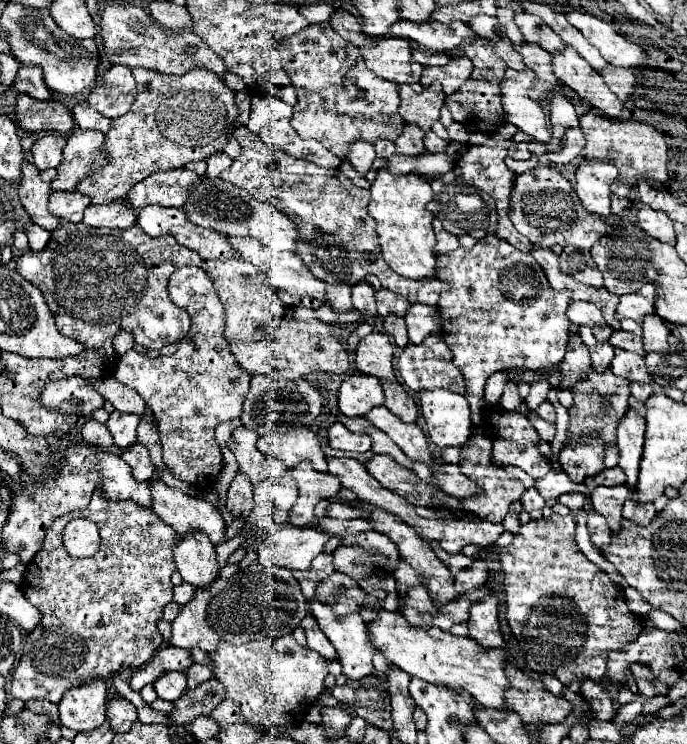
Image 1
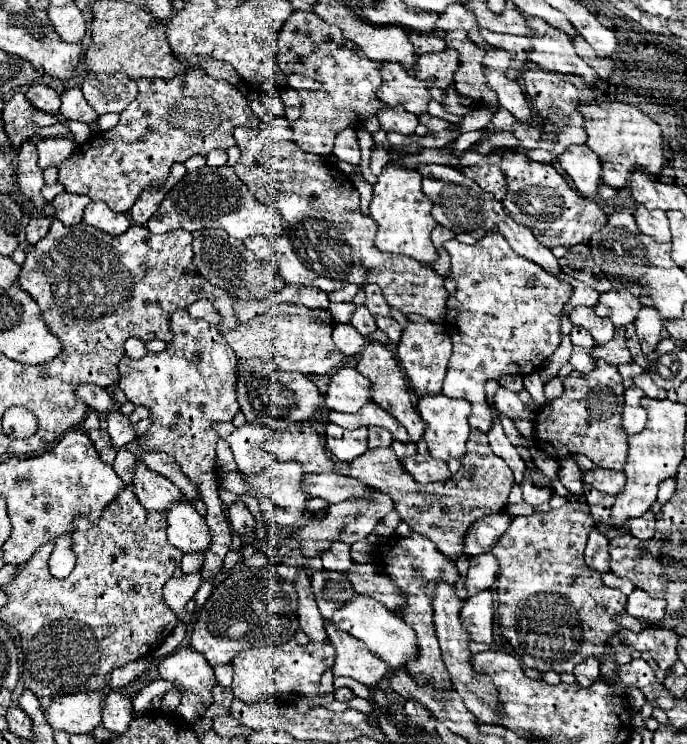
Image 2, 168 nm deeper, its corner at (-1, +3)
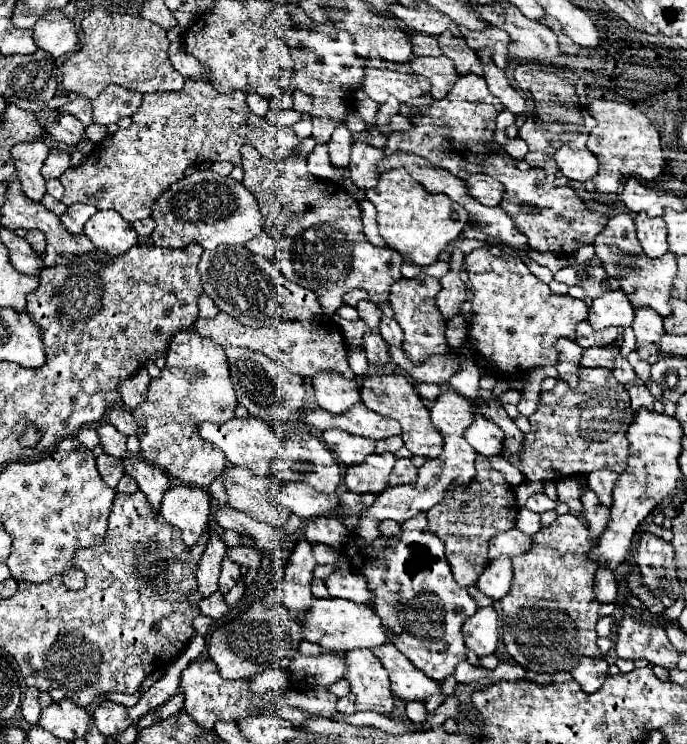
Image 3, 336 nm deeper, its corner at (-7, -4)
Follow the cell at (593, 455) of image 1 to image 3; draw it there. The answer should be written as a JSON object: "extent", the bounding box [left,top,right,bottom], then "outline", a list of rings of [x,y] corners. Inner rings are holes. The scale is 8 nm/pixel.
{"extent":[555,477,583,513],"outline":[[[565,477],[565,479],[557,481],[555,485],[557,485],[559,501],[567,503],[573,513],[583,511],[583,503],[581,503],[581,493],[583,493],[583,489],[581,489],[581,485],[579,485],[573,477]]]}

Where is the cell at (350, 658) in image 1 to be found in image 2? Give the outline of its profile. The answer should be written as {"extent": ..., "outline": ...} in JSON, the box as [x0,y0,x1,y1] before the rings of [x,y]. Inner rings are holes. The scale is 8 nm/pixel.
{"extent":[325,624,389,688],"outline":[[[331,624],[325,626],[329,642],[335,646],[335,664],[333,674],[335,676],[347,676],[353,678],[367,688],[377,688],[379,682],[389,672],[389,666],[379,660],[379,656],[371,654],[367,646],[361,640],[355,640],[351,634],[341,632],[337,628],[331,628]]]}

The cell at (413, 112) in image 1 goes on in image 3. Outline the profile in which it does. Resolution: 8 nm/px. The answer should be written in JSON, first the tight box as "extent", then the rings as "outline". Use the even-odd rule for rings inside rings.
{"extent":[363,57,425,103],"outline":[[[370,57],[372,63],[382,63],[381,67],[367,67],[367,79],[363,91],[377,103],[385,103],[389,95],[397,97],[401,103],[419,99],[425,95],[417,79],[411,79],[411,75],[403,75],[399,71],[391,71],[385,67],[385,61],[379,57]]]}

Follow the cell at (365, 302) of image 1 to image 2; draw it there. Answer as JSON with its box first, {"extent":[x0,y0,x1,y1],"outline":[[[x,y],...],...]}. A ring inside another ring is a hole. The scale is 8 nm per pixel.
{"extent":[351,306,377,336],"outline":[[[365,306],[355,308],[355,314],[353,314],[353,318],[351,318],[351,324],[357,328],[357,332],[359,332],[361,336],[369,336],[369,334],[373,334],[373,332],[377,330],[375,318],[369,314],[369,310],[367,310]]]}

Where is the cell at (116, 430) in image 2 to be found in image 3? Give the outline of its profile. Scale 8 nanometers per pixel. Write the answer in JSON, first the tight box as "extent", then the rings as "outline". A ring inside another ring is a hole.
{"extent":[97,423,127,457],"outline":[[[103,423],[97,427],[99,433],[99,443],[103,445],[103,451],[113,455],[113,457],[127,457],[127,437],[119,433],[111,423]]]}

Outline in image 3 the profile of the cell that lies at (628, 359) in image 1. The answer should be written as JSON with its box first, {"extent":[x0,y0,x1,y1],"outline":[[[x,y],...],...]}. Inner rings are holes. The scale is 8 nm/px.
{"extent":[581,335,623,369],"outline":[[[619,335],[609,347],[585,349],[585,355],[581,357],[581,365],[583,367],[605,367],[605,369],[611,369],[615,357],[621,353],[621,343],[623,343],[623,337]]]}

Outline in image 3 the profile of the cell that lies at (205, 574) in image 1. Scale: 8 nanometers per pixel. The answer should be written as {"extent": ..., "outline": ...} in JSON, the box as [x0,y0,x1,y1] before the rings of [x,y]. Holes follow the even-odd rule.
{"extent":[159,485,211,547],"outline":[[[177,485],[165,493],[159,513],[165,517],[165,521],[179,527],[183,543],[193,547],[207,531],[209,507],[211,497],[203,489]]]}

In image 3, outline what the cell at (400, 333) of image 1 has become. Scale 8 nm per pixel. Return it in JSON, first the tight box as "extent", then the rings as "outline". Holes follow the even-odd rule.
{"extent":[379,317,403,347],"outline":[[[391,317],[381,319],[379,333],[381,333],[381,337],[385,339],[387,345],[397,345],[399,347],[403,343],[403,331],[401,331],[399,323],[395,319],[391,319]]]}

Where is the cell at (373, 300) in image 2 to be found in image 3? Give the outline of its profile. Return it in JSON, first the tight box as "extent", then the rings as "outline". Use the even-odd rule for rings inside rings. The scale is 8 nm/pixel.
{"extent":[357,301,383,329],"outline":[[[359,301],[357,313],[359,313],[361,319],[367,321],[367,325],[369,325],[371,329],[375,329],[375,327],[381,323],[381,317],[383,317],[381,309],[379,309],[375,303],[371,303],[371,301]]]}

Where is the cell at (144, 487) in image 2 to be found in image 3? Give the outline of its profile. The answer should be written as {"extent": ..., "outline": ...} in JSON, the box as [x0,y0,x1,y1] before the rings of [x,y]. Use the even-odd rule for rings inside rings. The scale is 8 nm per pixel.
{"extent":[123,457,169,511],"outline":[[[139,457],[123,459],[123,467],[125,467],[125,473],[139,483],[139,489],[147,495],[151,509],[159,511],[159,503],[163,495],[169,491],[169,477],[159,467],[145,463]]]}

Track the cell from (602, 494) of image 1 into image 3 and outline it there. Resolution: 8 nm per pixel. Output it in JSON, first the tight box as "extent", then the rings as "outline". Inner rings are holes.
{"extent":[581,487,611,539],"outline":[[[587,487],[581,495],[581,501],[583,501],[583,513],[585,513],[585,519],[589,523],[589,529],[591,529],[591,535],[593,539],[599,539],[609,523],[609,517],[611,517],[611,509],[601,505],[597,495],[593,495],[593,491]]]}

